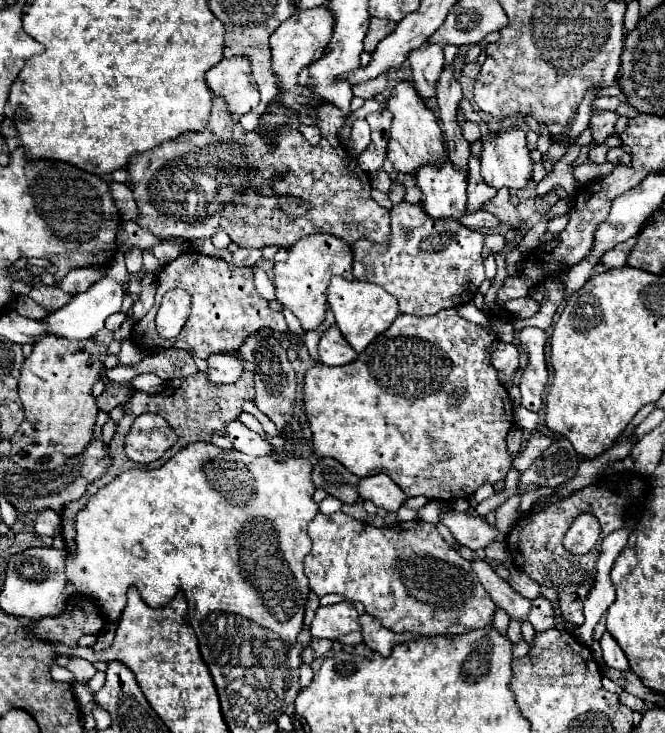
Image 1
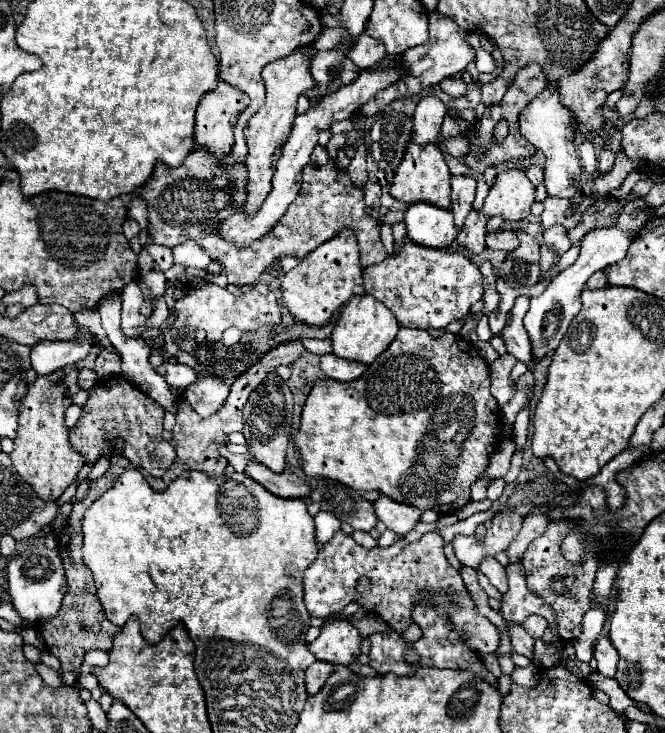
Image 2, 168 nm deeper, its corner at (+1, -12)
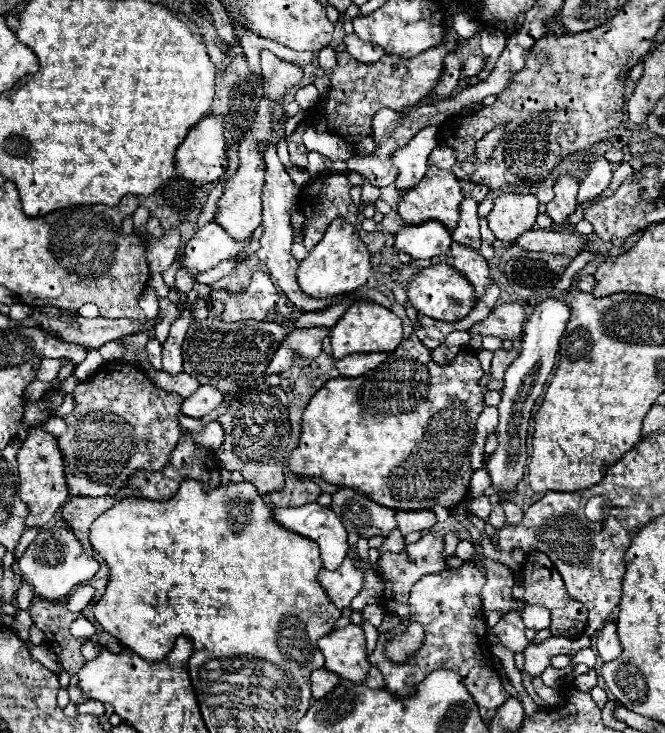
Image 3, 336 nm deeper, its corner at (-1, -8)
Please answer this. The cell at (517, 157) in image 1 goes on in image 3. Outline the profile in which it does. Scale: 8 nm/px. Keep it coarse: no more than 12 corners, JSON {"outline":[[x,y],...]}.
{"outline":[[500,194],[488,226],[514,244],[532,230],[536,196]]}

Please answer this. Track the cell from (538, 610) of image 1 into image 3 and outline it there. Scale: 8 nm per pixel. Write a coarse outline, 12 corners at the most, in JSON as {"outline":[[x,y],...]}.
{"outline":[[544,606],[522,610],[524,626],[550,628],[550,612]]}

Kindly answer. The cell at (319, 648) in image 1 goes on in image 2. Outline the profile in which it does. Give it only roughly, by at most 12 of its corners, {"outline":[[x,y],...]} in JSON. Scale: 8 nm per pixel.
{"outline":[[316,660],[306,670],[306,690],[316,694],[334,664]]}

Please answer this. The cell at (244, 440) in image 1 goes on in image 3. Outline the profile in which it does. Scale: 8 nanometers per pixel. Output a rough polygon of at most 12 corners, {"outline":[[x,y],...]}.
{"outline":[[286,478],[268,494],[274,506],[304,506],[322,494],[314,480]]}

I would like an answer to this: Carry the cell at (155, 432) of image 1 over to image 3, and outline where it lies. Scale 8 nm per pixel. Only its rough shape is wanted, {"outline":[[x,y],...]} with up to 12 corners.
{"outline":[[104,362],[58,436],[70,496],[160,470],[184,398]]}

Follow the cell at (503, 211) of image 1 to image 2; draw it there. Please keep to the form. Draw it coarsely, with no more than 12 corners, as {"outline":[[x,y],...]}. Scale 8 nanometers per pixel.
{"outline":[[516,230],[520,246],[500,264],[498,276],[522,288],[540,280],[538,242]]}

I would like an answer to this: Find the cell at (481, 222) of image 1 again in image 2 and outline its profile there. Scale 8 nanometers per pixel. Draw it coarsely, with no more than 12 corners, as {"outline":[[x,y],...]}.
{"outline":[[510,230],[486,234],[486,246],[512,252],[518,238]]}

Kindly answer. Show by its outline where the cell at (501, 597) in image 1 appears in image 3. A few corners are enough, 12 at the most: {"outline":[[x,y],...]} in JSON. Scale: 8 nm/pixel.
{"outline":[[588,634],[550,636],[524,650],[524,672],[536,678],[556,654],[576,654],[592,646]]}

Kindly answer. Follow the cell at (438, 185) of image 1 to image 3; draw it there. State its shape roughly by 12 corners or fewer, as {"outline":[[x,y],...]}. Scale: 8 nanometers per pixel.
{"outline":[[440,222],[404,226],[394,252],[430,260],[452,244]]}

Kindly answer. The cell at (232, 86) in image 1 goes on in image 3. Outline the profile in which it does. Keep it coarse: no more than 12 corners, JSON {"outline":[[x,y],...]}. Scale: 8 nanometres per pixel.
{"outline":[[202,118],[176,150],[178,178],[206,186],[228,168],[224,120]]}

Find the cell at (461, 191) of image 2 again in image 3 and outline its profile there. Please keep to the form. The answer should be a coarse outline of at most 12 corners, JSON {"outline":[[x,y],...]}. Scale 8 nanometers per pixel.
{"outline":[[474,200],[460,204],[452,242],[480,250],[480,222]]}

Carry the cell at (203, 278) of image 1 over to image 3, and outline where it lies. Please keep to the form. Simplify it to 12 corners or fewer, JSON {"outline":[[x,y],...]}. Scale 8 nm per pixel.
{"outline":[[254,272],[246,294],[214,290],[224,322],[264,320],[278,302],[268,274]]}

